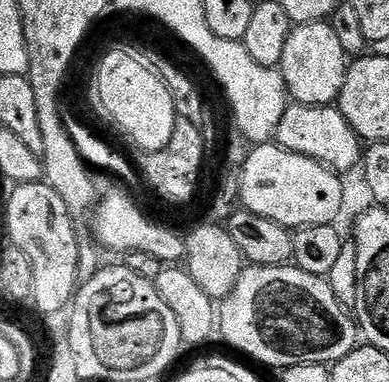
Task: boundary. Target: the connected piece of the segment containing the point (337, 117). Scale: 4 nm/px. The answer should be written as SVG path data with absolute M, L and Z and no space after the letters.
M291 102L286 108L284 117L280 117L280 125L274 134L278 146L292 153L300 153L304 157L323 163L335 173L350 171L359 166L364 154L363 140L348 125L337 106L313 107L303 103Z

